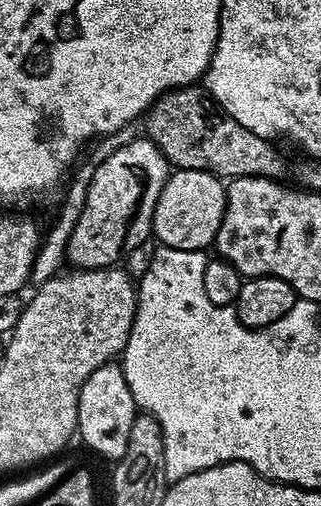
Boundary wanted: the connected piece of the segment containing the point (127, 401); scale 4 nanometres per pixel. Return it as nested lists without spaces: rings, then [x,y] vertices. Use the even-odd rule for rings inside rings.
[[[118,363],[103,364],[81,386],[79,391],[78,439],[83,439],[99,456],[117,462],[129,446],[129,430],[137,415],[135,399],[125,382],[125,374]]]

